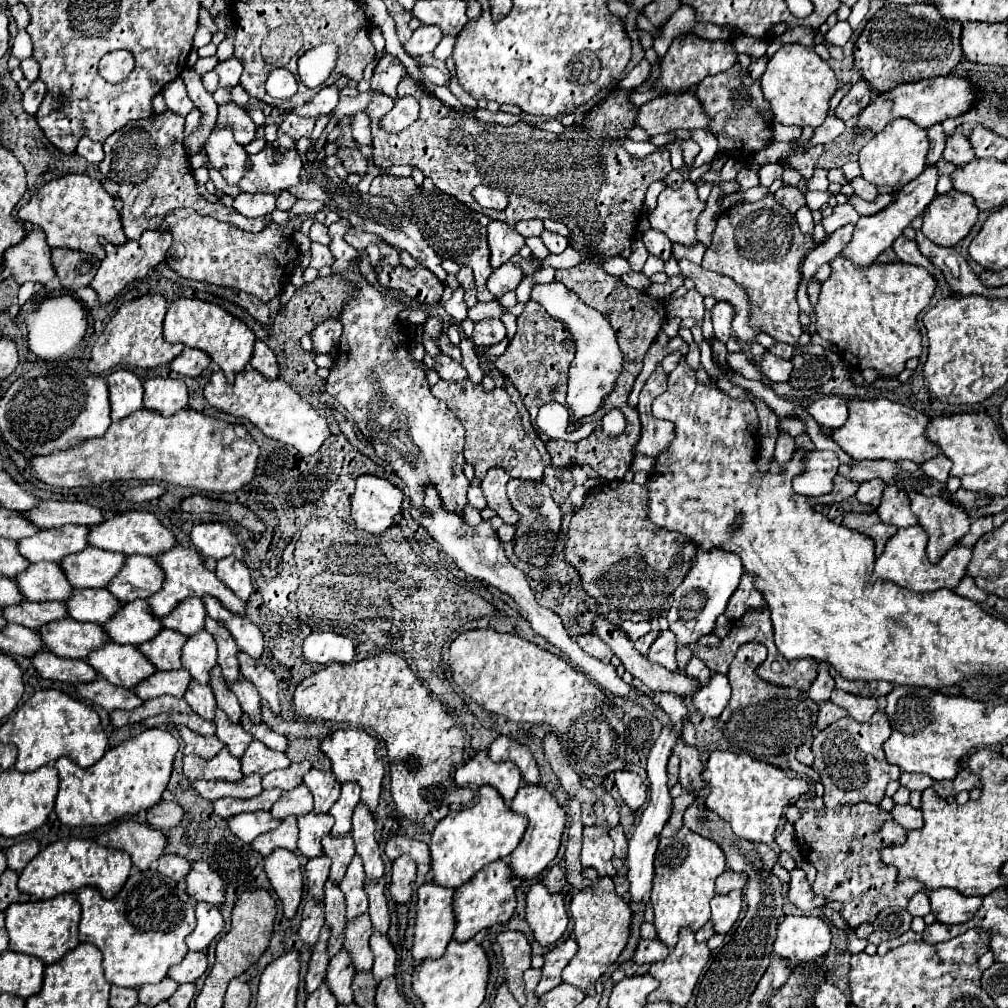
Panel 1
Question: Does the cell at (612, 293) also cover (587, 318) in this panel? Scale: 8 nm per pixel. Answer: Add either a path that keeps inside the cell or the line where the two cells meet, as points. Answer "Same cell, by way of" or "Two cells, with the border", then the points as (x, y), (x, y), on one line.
Two cells, with the border (565, 285), (567, 289), (576, 293), (585, 305), (599, 311), (603, 317), (607, 318), (607, 321), (609, 321), (614, 329), (618, 344)

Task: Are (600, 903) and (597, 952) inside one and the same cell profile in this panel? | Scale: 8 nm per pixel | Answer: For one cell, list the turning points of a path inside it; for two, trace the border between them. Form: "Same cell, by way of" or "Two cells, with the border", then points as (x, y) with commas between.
Same cell, by way of (602, 951)

